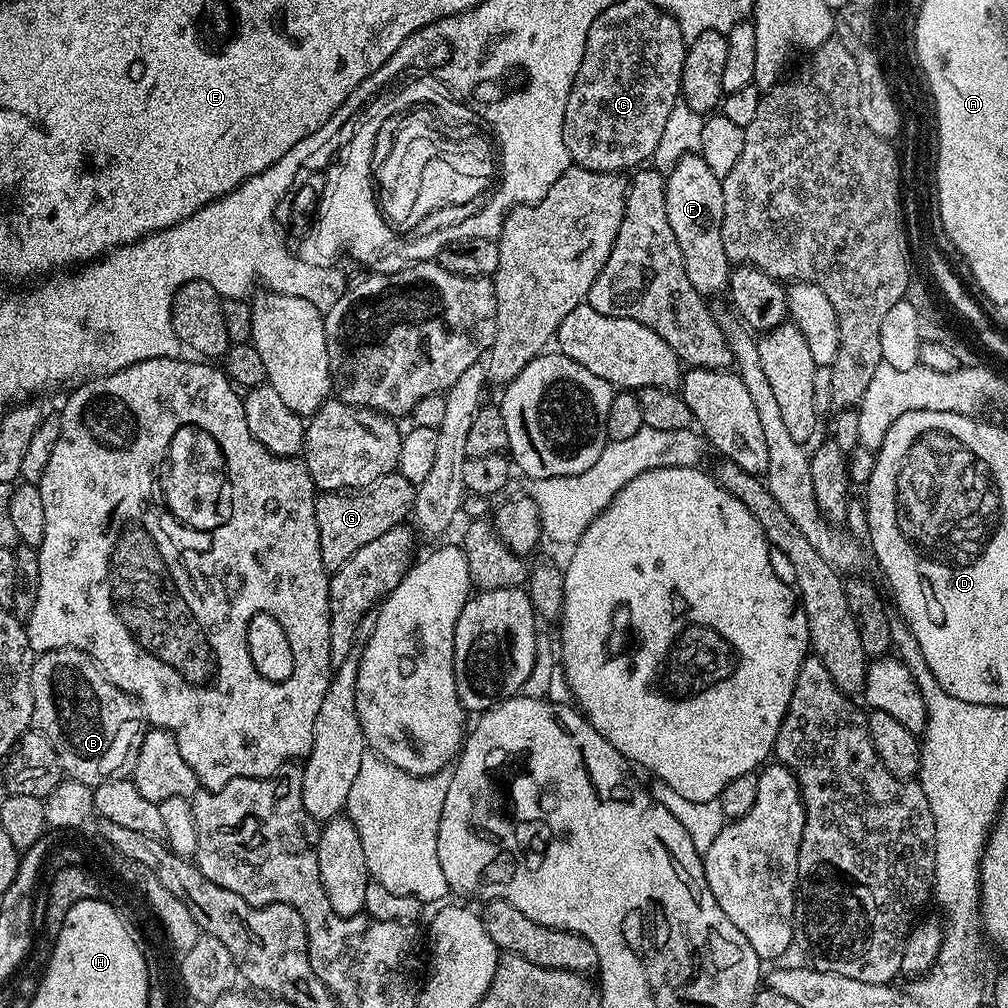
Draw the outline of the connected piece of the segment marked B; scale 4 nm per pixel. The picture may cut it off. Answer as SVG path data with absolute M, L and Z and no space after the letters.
M59 648L53 652L41 652L32 661L32 724L53 747L61 773L67 779L95 786L115 777L124 759L126 764L142 732L142 712L137 701L109 682L104 671L85 652Z

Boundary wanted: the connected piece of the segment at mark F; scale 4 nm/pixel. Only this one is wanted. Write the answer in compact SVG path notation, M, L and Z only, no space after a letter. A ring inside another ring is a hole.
M698 154L684 156L672 168L667 169L664 182L666 194L666 214L670 218L670 230L674 230L674 238L682 250L684 269L690 282L702 294L708 292L723 293L730 279L730 262L726 258L726 250L722 246L722 218L724 203L722 202L722 180L710 171L710 166Z

